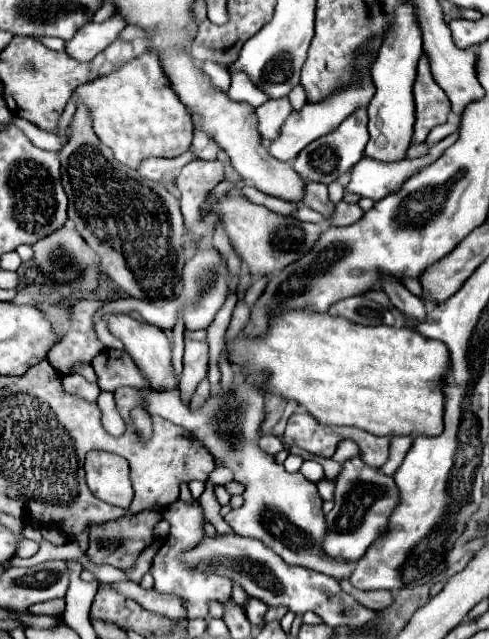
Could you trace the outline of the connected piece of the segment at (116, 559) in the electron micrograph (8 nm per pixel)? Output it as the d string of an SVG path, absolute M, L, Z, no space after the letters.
M145 510L145 512L139 512L135 516L119 518L115 522L103 524L103 526L91 526L91 530L89 530L91 544L87 550L87 558L93 564L111 564L115 568L129 570L133 566L133 562L137 560L137 556L141 554L141 550L153 542L153 528L159 520L161 520L159 512Z

